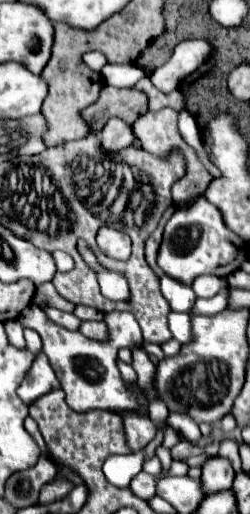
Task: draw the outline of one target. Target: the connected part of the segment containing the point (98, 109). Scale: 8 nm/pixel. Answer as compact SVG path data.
M102 88L102 96L82 112L82 118L90 124L90 132L98 132L106 120L122 116L126 124L132 124L140 114L146 112L146 96L130 88Z

